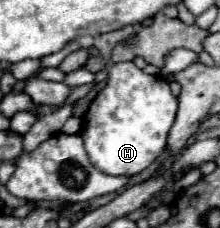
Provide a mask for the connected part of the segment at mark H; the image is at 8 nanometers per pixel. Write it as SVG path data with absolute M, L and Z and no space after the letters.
M117 62L109 68L109 78L105 88L95 96L89 104L81 128L81 136L85 140L85 150L89 154L91 164L111 176L135 176L155 162L159 154L167 148L167 134L175 122L177 114L177 98L169 90L169 82L159 80L159 76L149 76L139 70L133 62Z

